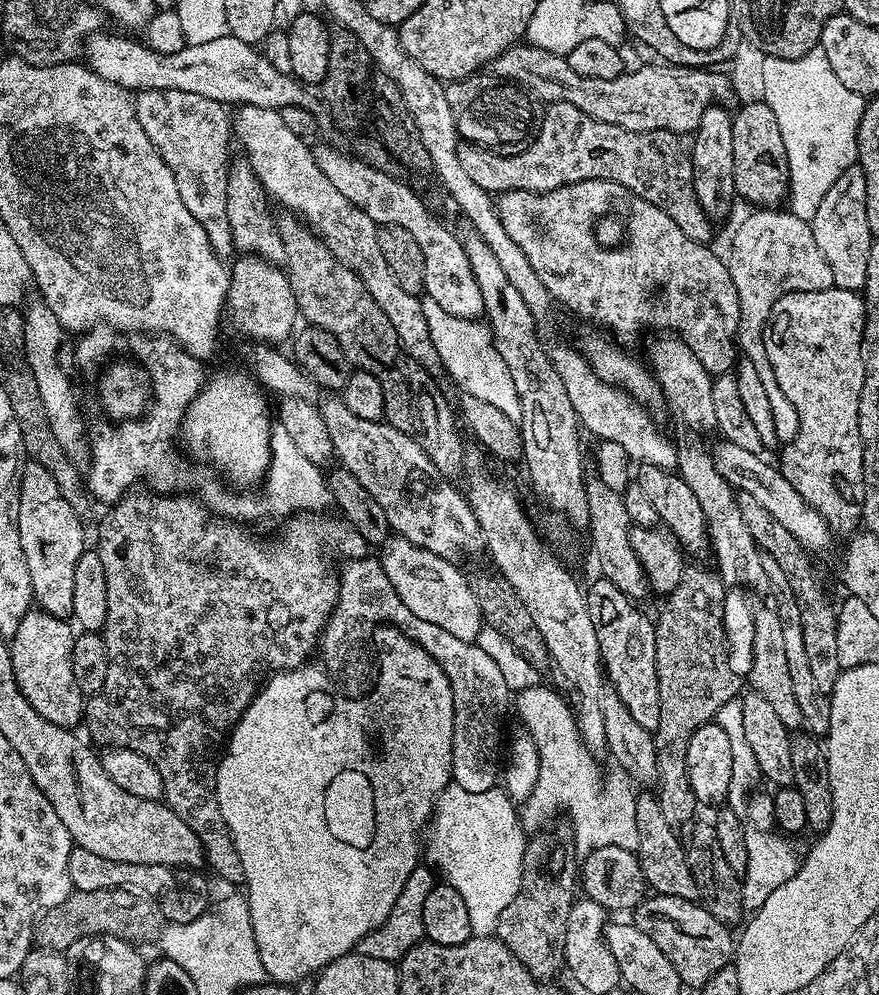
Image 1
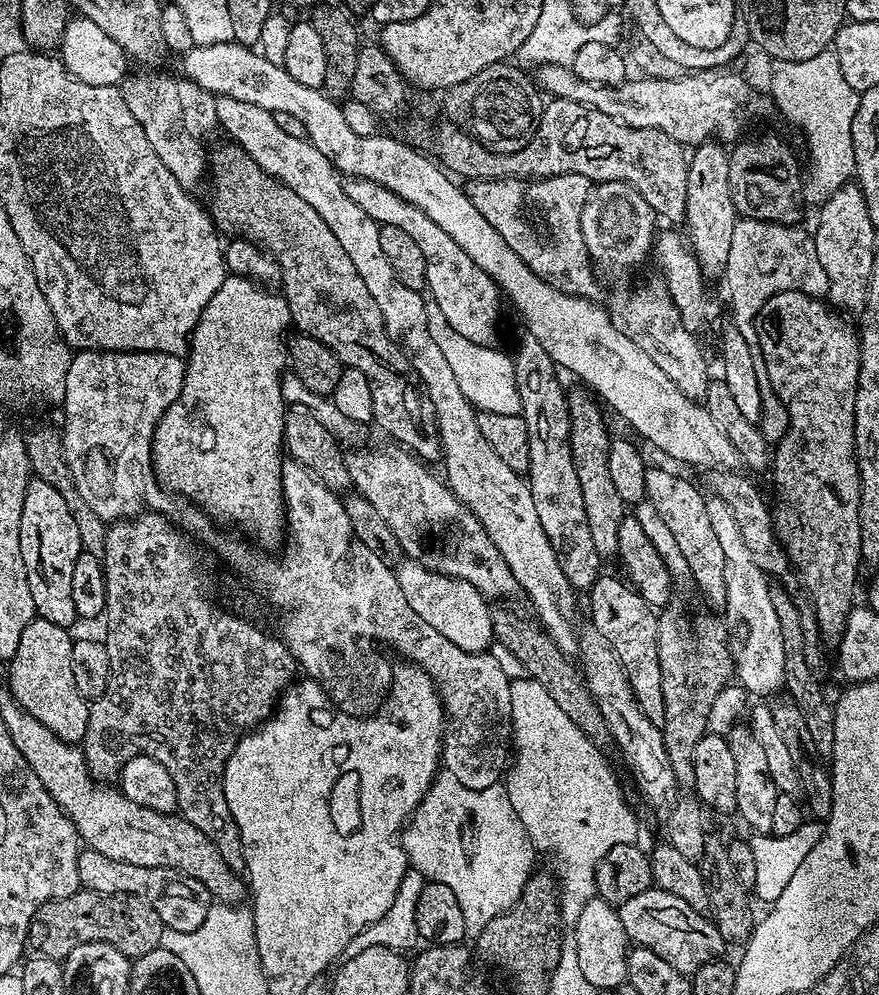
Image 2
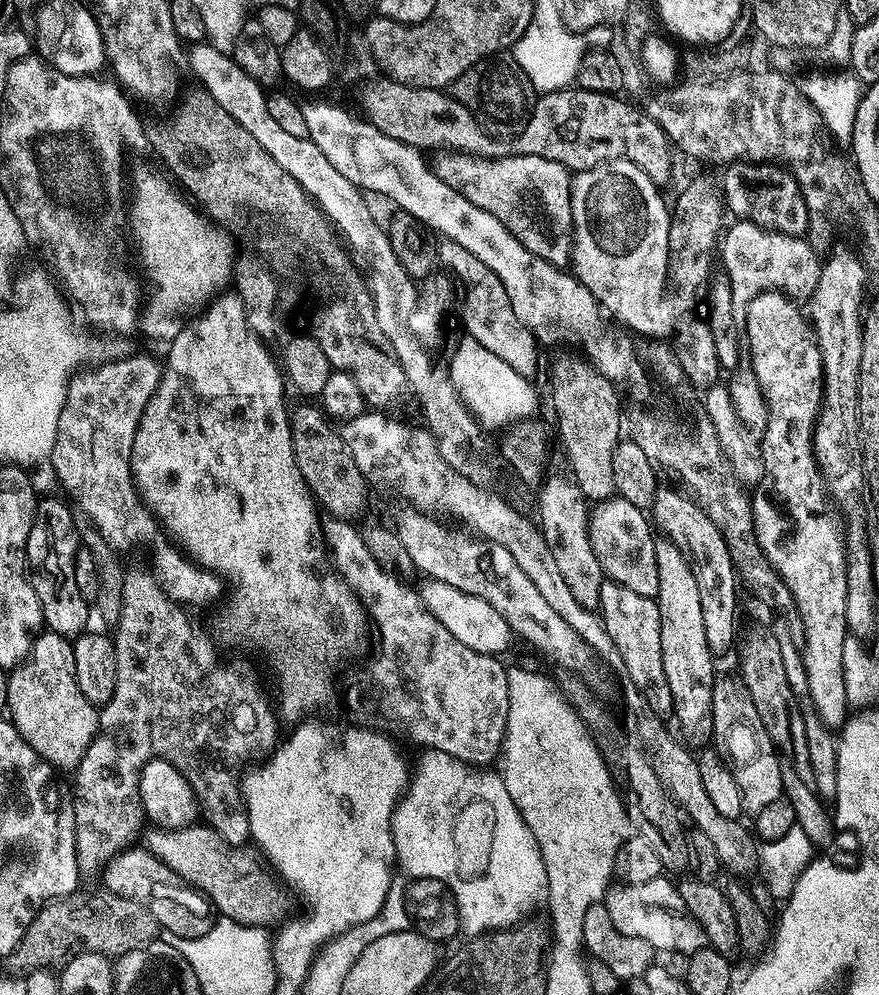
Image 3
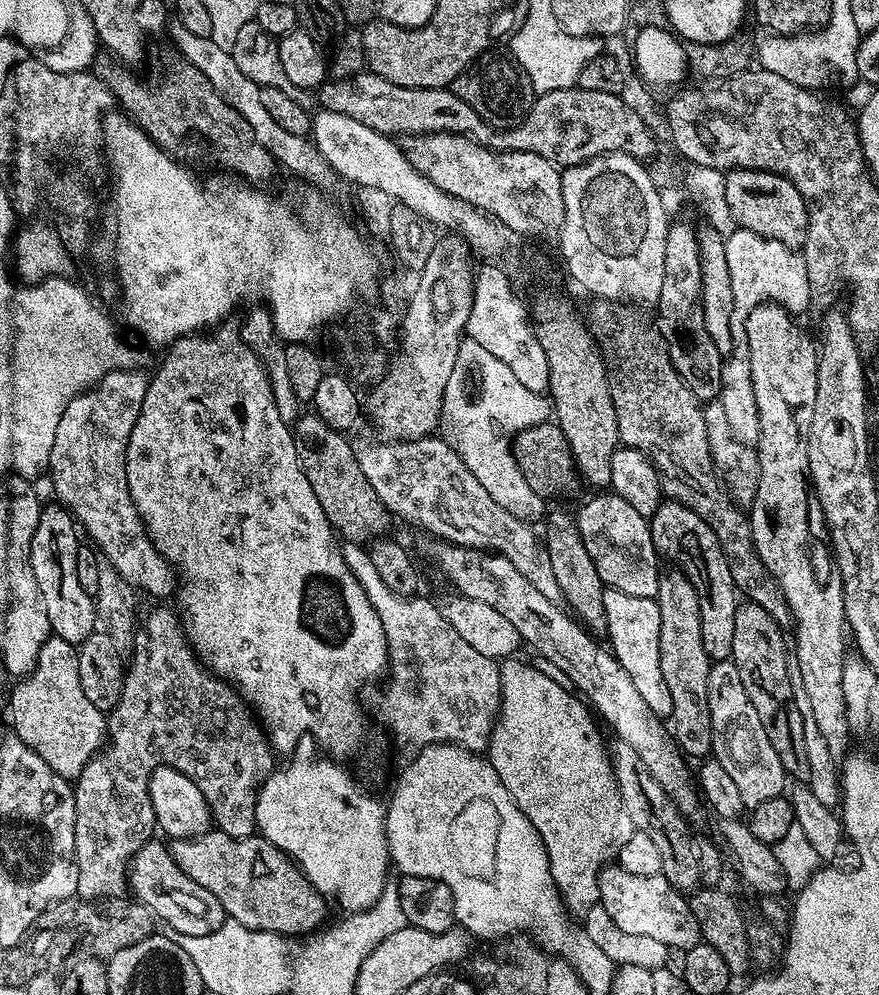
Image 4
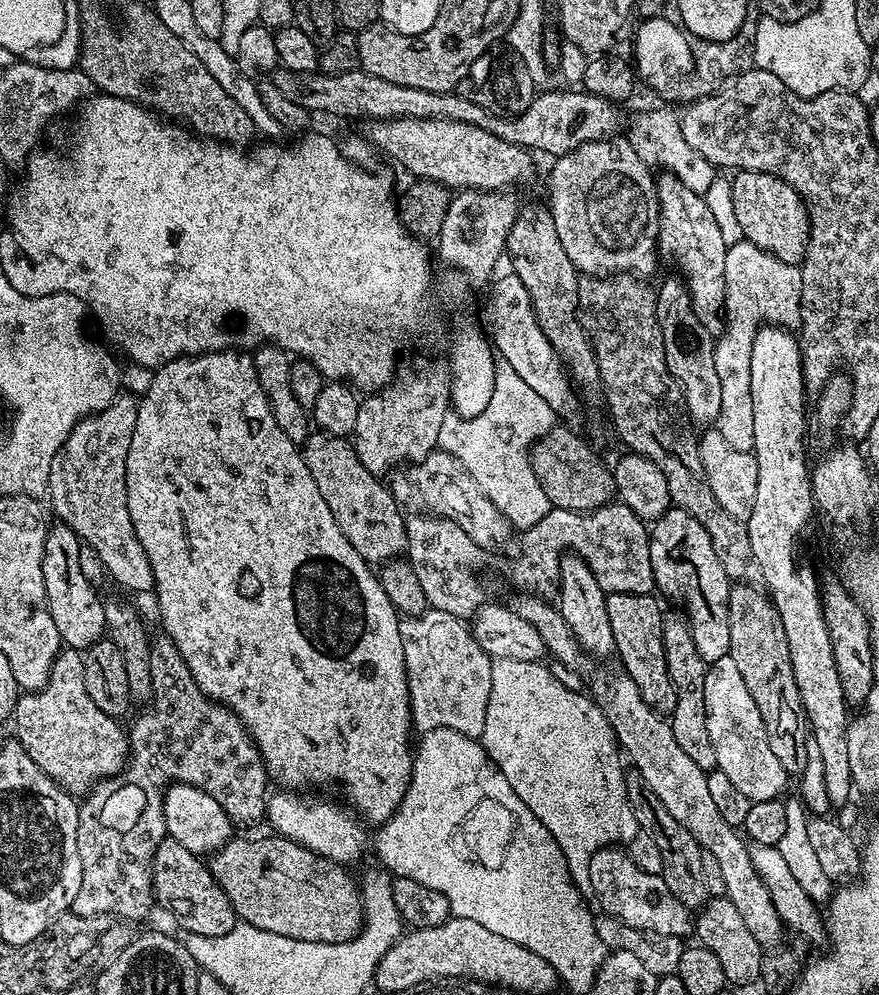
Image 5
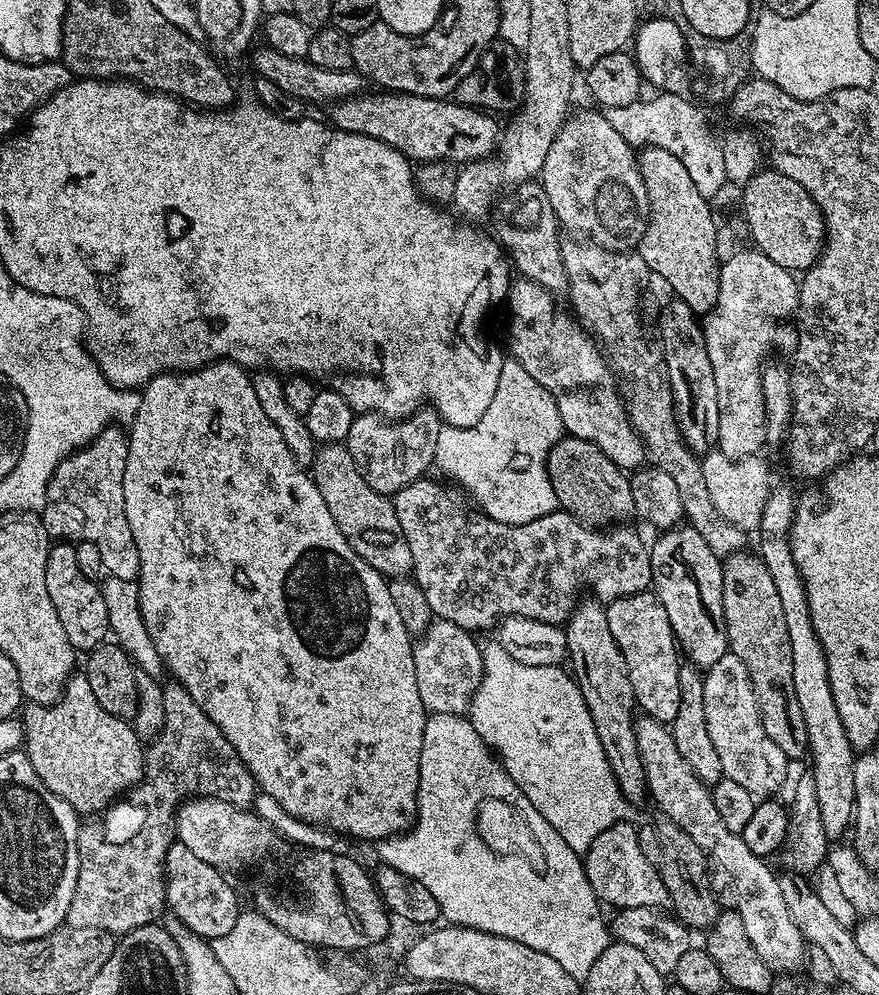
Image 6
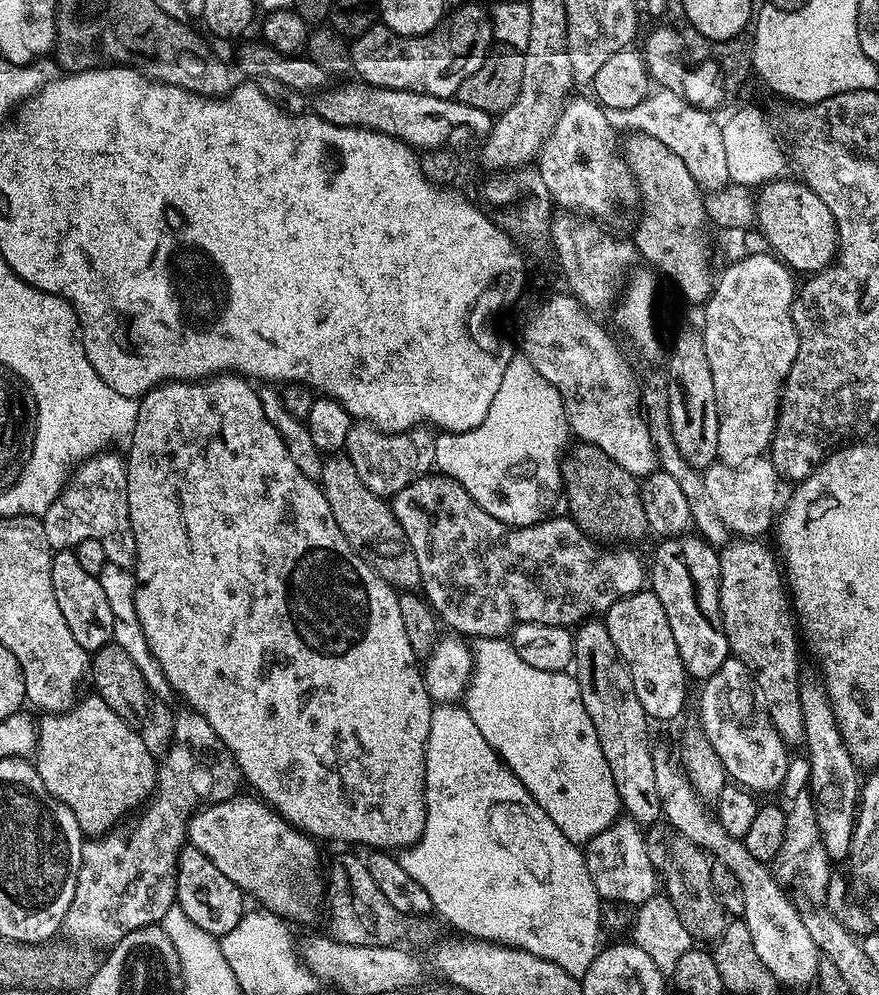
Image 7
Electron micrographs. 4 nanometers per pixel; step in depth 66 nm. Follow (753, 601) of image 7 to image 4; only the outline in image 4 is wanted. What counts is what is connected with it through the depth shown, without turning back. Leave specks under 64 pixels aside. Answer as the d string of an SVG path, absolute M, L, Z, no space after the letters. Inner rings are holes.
M741 603L734 618L734 646L730 659L738 668L742 686L746 694L750 694L750 702L754 702L754 710L758 710L758 718L762 718L762 726L766 726L766 738L770 738L770 746L774 746L785 773L791 779L793 776L793 781L804 782L810 774L810 762L806 762L802 714L798 710L794 686L790 684L790 644L784 641L784 632L762 606Z

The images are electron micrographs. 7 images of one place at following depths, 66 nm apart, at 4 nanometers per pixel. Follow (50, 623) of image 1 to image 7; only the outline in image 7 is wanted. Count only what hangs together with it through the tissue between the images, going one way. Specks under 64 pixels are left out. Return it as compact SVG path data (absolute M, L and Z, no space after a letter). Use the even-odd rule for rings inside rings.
M89 694L83 700L84 697L67 712L48 714L43 717L44 721L39 721L34 763L46 790L50 790L50 794L74 814L81 833L88 838L99 838L113 831L129 814L148 804L156 790L158 760L146 750L141 733L129 721L118 718L100 696Z

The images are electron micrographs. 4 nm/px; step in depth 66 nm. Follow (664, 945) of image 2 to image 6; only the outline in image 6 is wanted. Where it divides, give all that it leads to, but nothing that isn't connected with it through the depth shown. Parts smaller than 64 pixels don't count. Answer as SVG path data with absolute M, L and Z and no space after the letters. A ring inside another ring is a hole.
M621 822L602 830L594 842L590 842L582 859L586 878L590 878L590 886L597 900L605 905L613 904L613 909L651 908L659 909L668 904L668 891L662 882L657 865L648 861L642 854L640 837L637 829L631 828L631 823Z

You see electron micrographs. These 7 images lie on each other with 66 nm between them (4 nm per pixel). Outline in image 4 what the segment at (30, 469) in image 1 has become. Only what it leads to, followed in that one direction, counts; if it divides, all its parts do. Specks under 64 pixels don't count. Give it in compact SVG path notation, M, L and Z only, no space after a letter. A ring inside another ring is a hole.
M52 502L49 508L48 505L41 507L30 562L54 635L78 646L91 632L97 631L98 621L93 596L86 594L78 582L78 550L82 540L76 537L76 532L78 525L67 508L56 502Z

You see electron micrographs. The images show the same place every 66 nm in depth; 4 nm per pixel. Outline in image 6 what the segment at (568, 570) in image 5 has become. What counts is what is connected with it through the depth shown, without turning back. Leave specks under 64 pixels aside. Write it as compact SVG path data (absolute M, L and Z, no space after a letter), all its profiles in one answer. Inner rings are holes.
M587 598L580 605L571 609L570 615L566 621L566 627L564 633L566 634L566 646L568 647L568 655L566 657L567 663L570 667L570 672L576 678L576 684L582 690L582 698L586 698L586 706L590 710L590 718L594 718L594 726L598 730L598 742L602 742L602 750L606 750L606 758L610 762L610 770L614 770L614 778L618 782L618 786L622 790L622 794L628 799L629 805L636 806L643 800L649 799L648 793L648 778L644 773L644 758L641 756L638 750L638 742L636 741L636 720L634 715L632 716L632 708L634 712L634 697L632 694L632 683L630 682L630 674L628 673L628 667L626 666L626 658L622 658L622 650L618 650L618 642L614 642L614 634L610 634L610 622L608 621L608 609L601 601L595 598Z

